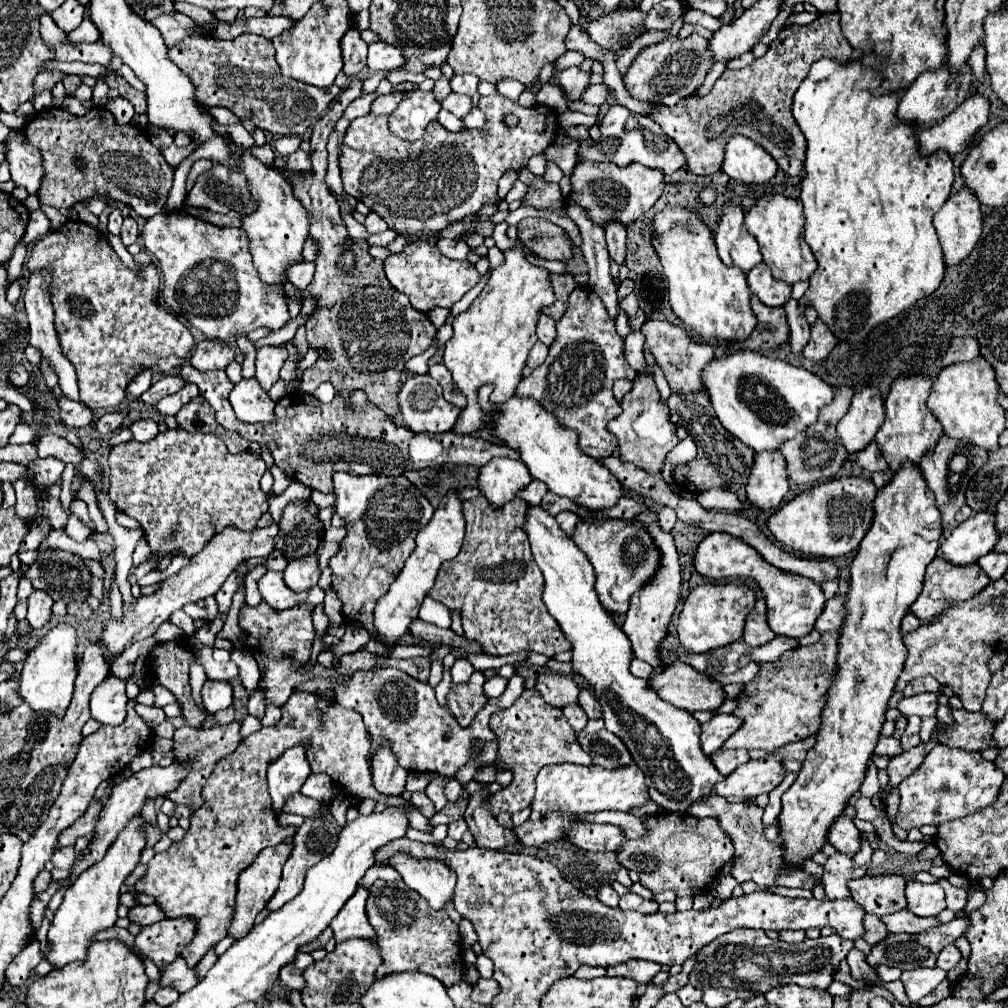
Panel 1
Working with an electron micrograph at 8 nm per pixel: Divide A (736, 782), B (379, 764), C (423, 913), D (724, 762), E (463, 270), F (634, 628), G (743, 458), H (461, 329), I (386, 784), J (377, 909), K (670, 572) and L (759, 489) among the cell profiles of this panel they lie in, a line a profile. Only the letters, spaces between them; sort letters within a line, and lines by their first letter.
A
B I
C J
D
E
F K
G
H
L

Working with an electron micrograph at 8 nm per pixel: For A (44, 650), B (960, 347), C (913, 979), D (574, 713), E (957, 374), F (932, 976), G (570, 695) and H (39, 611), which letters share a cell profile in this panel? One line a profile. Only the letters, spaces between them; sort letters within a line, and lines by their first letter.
A
B
C F
D
E
G
H

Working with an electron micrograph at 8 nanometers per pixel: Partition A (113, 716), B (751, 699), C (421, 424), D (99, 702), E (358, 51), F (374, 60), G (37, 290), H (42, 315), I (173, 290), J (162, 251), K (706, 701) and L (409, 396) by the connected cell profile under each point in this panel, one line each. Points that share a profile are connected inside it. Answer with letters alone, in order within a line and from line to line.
A D
B
C L
E
F
G H
I J
K

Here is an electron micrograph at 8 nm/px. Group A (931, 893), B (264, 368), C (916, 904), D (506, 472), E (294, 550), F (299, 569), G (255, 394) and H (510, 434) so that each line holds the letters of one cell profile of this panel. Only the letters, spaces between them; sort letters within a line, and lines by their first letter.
A C
B
D
E
F
G
H

